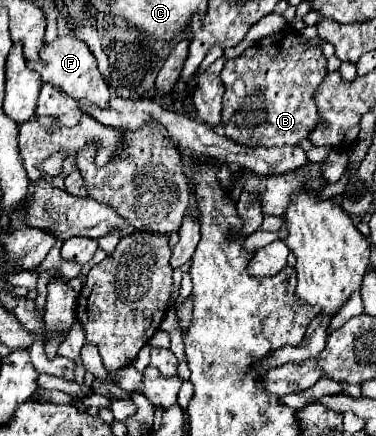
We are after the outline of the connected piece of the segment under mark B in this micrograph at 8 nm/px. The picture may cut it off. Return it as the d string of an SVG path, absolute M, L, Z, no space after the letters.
M283 29L275 35L257 39L239 57L227 59L221 71L225 85L221 127L223 135L245 147L281 147L299 145L309 137L311 129L319 123L319 109L315 105L315 89L327 77L327 59L317 45L311 45L307 37L301 37L293 29Z

